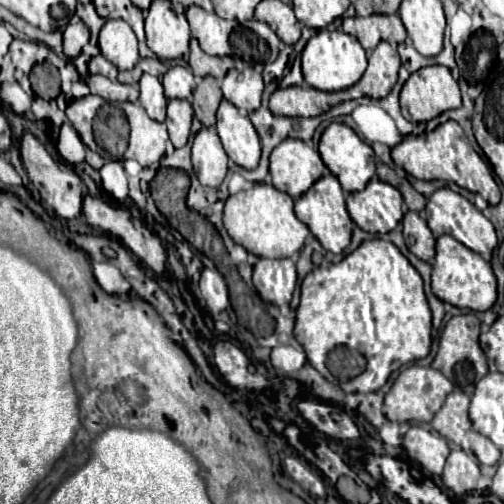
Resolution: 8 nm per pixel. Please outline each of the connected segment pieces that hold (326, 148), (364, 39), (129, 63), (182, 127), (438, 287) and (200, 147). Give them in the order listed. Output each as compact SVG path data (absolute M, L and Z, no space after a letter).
M331 123L323 131L321 141L319 141L319 153L321 153L325 167L339 179L343 191L347 191L347 193L365 189L367 181L375 175L375 153L373 153L373 149L365 141L361 141L351 127L343 125L343 123Z
M398 12L394 14L373 14L367 17L356 15L343 19L343 31L357 37L361 47L371 51L381 39L399 45L405 41L405 27Z
M107 19L101 33L99 33L99 49L119 71L133 69L139 51L137 51L137 37L127 21L123 19Z
M171 99L167 103L167 129L169 129L169 139L175 147L183 147L187 143L191 119L193 119L193 109L187 99Z
M451 235L437 237L431 287L441 301L447 301L455 307L467 307L471 311L487 311L493 307L497 299L497 279L493 275L491 265L481 255L467 249Z
M203 127L191 147L191 159L195 175L199 177L201 185L219 187L227 175L227 153L221 145L219 135L213 129Z

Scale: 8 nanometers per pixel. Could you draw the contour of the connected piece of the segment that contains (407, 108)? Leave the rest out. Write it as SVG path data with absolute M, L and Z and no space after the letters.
M431 65L431 67L423 67L423 69L415 71L401 89L401 111L413 123L431 121L437 115L441 115L443 111L457 109L457 107L461 107L459 84L453 79L451 71L443 65Z

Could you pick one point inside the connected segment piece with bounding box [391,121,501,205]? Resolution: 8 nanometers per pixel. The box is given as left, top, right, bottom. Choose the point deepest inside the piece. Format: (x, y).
(444, 153)

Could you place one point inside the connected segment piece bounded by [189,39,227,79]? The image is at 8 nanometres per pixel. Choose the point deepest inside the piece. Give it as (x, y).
(202, 64)

